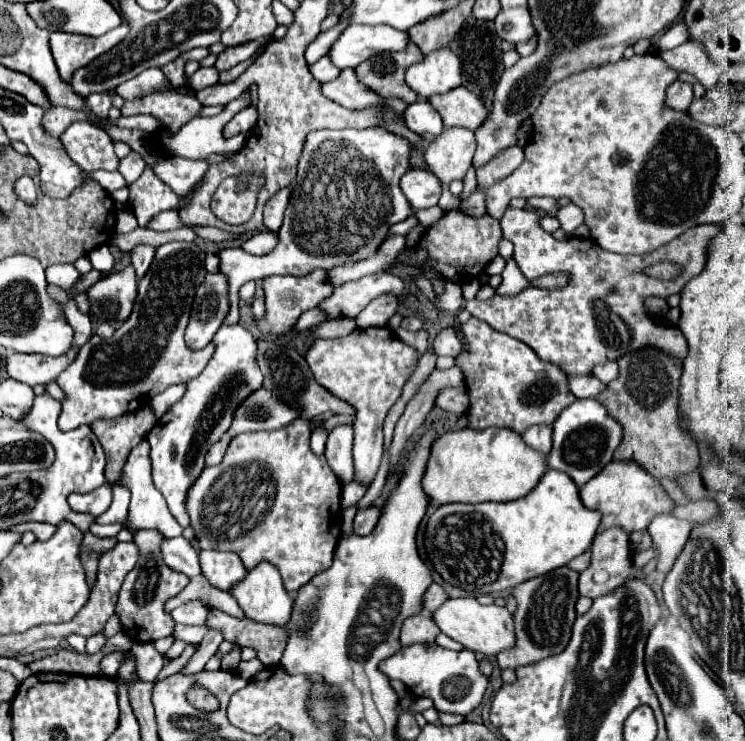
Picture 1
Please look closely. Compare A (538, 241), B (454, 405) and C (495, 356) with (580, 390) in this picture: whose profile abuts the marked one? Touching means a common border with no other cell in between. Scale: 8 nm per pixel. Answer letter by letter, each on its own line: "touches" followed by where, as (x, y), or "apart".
A: touches (579, 375)
B: apart
C: touches (569, 389)

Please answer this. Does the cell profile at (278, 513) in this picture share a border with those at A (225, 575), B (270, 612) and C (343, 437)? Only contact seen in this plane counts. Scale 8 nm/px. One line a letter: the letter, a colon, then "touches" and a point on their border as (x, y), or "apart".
A: touches (226, 551)
B: touches (277, 571)
C: touches (332, 469)

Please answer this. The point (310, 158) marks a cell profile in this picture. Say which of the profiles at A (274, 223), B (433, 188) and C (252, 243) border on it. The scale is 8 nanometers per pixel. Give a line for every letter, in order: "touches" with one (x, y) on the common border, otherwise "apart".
A: touches (285, 209)
B: touches (402, 191)
C: touches (261, 254)

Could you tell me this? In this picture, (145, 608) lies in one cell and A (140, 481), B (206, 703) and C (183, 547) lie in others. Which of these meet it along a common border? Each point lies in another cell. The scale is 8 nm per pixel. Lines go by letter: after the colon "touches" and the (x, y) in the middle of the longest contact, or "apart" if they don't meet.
A: touches (153, 528)
B: apart
C: touches (168, 564)

